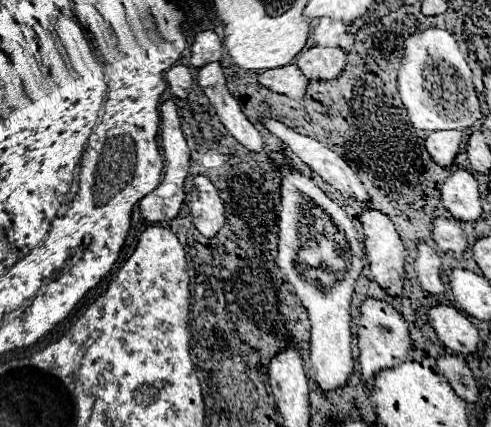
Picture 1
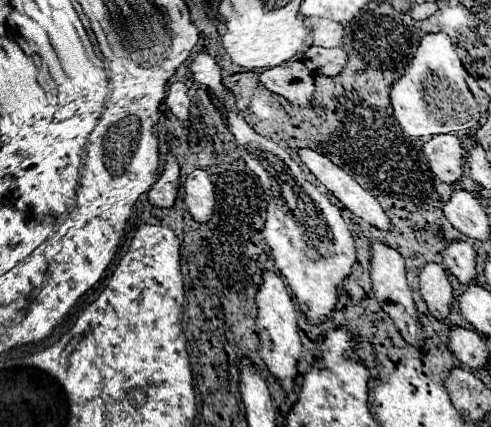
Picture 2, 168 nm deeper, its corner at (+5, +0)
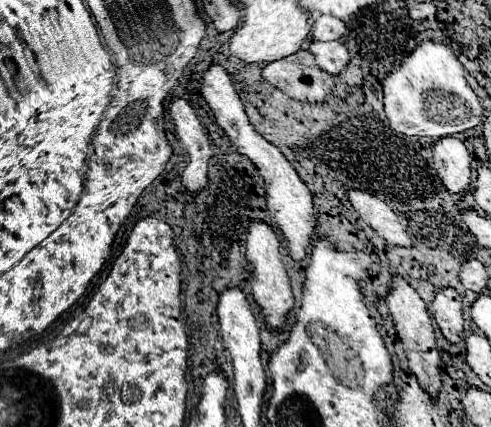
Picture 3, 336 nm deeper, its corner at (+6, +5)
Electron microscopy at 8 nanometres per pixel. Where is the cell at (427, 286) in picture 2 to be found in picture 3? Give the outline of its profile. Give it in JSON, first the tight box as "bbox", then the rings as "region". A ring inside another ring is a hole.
{"bbox":[432,287,466,343],"region":[[[450,287],[442,289],[432,303],[432,313],[442,335],[450,343],[456,343],[458,339],[464,337],[466,321],[462,317],[462,297],[458,295],[458,291]]]}

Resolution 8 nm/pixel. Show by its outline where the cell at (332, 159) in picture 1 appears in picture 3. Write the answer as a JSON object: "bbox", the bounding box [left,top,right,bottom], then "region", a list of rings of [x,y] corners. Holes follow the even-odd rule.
{"bbox":[350,189,412,247],"region":[[[358,189],[350,191],[350,203],[360,213],[360,217],[388,243],[396,247],[412,247],[412,239],[400,225],[396,213],[378,197],[362,193]]]}

